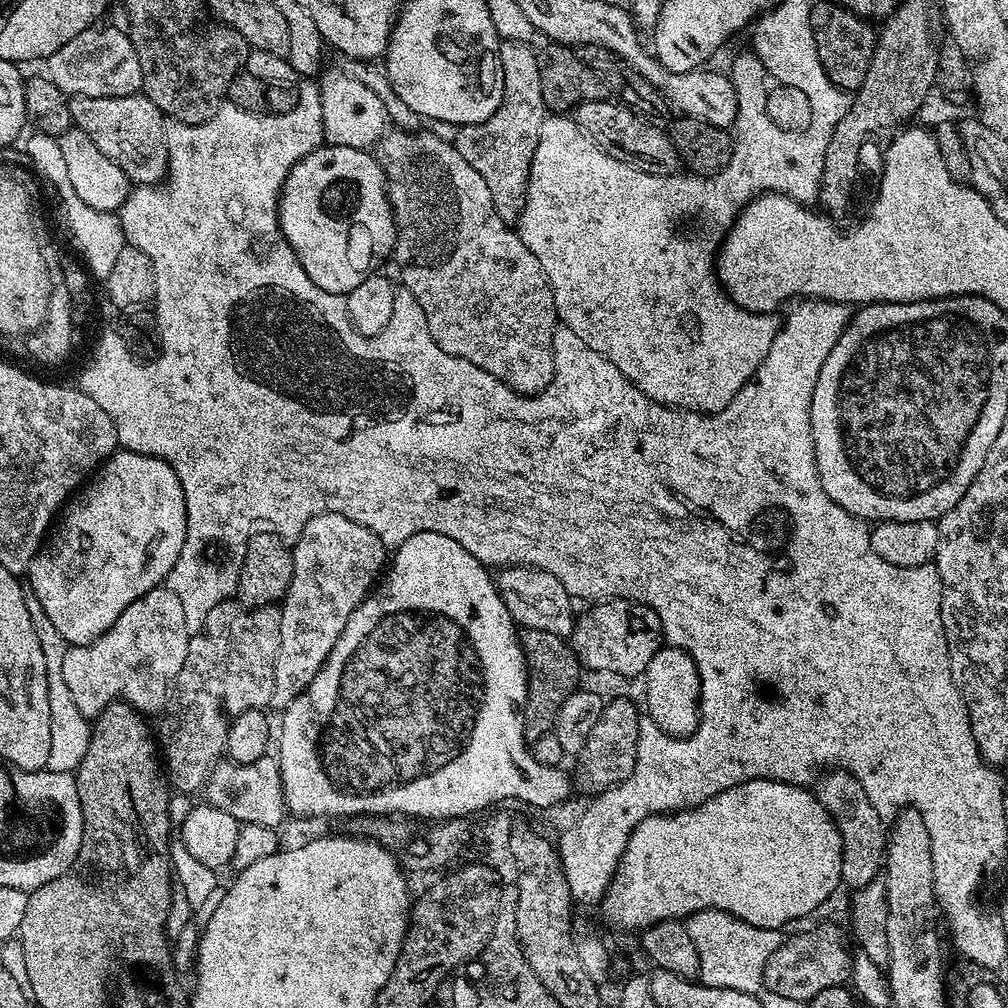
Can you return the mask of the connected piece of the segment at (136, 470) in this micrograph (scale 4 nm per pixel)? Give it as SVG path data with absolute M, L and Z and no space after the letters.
M117 450L67 501L30 562L26 584L38 594L42 610L69 646L89 644L118 622L130 602L167 581L178 554L182 554L182 542L186 542L186 498L178 474L157 456Z

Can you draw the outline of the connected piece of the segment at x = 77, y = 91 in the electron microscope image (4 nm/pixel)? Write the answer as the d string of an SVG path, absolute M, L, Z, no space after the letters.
M93 26L82 30L75 38L70 38L62 50L54 50L46 61L46 75L65 92L69 98L85 96L86 98L118 98L134 96L143 89L142 66L138 66L138 54L130 42L127 31L120 28L100 28Z

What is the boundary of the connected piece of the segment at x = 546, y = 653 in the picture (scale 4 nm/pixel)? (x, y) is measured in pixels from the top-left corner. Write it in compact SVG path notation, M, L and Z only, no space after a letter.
M525 628L519 633L519 638L524 664L528 668L528 700L522 709L524 738L531 742L555 729L562 702L566 702L566 698L570 698L570 694L574 694L581 687L582 665L576 657L576 651L565 637L550 634L546 630Z

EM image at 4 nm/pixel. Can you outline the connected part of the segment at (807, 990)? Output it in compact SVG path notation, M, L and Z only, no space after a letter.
M820 924L809 932L785 939L770 954L764 967L764 986L774 994L791 1000L812 1000L814 994L822 990L838 988L849 983L852 974L853 953L848 952L848 944L836 924Z

